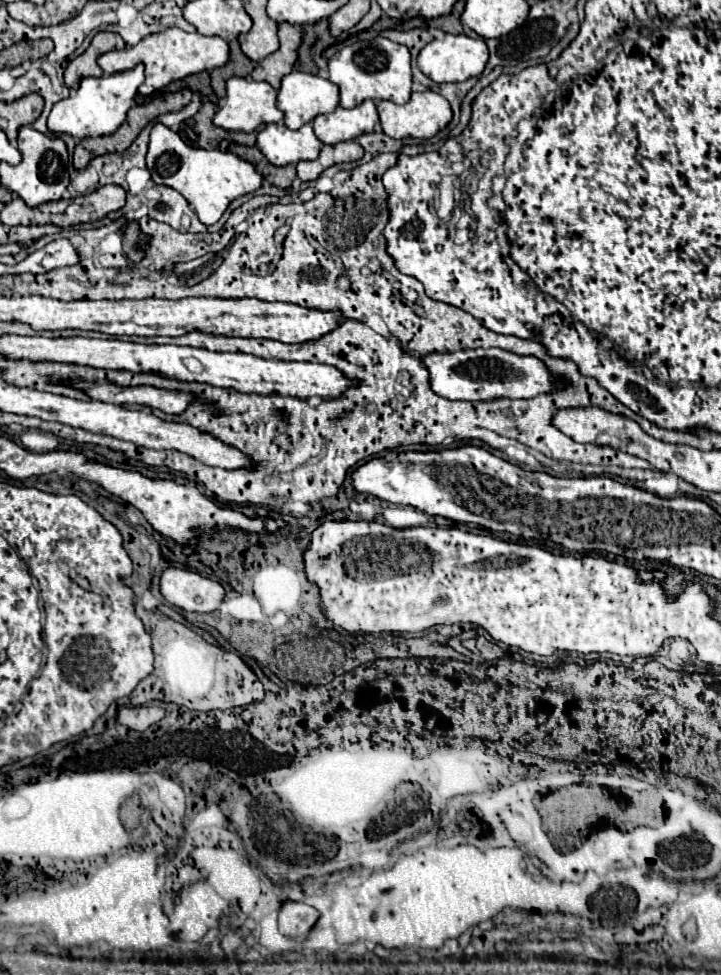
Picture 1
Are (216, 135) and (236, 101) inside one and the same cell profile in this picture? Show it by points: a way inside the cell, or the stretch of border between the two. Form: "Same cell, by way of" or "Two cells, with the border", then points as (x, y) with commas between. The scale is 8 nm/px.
Two cells, with the border (219, 105), (218, 111), (213, 117), (213, 123), (217, 127), (225, 129), (225, 131), (252, 133), (260, 125), (266, 126)

